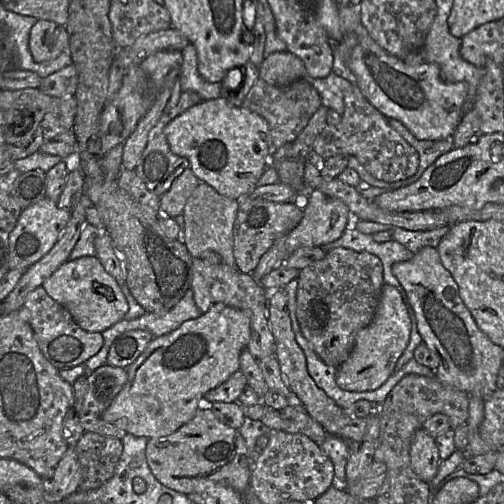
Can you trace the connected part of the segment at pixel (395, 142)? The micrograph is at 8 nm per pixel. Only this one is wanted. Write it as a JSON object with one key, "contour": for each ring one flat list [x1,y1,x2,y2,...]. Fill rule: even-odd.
{"contour":[[354,84,344,95,344,112,338,125,326,125,317,136,313,151,322,159,339,154,355,156,375,178,396,182,412,177,419,166,417,151,388,123,388,118,378,111]]}

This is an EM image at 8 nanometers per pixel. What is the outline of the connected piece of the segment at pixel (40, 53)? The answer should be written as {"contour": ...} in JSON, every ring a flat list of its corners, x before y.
{"contour":[[37,20,30,31,29,49,35,62,49,62,69,49,69,35,63,25]]}

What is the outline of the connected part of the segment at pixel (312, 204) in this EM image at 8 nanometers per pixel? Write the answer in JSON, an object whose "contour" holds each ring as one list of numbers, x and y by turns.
{"contour":[[319,189,310,192,300,223,287,235,287,256,301,247,323,247,344,233,350,209,340,199,325,195]]}

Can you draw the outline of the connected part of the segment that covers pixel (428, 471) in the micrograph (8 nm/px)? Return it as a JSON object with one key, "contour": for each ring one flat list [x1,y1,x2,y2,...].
{"contour":[[423,428,417,430,410,445,410,464,416,475,429,483,437,474,441,459,435,439]]}

